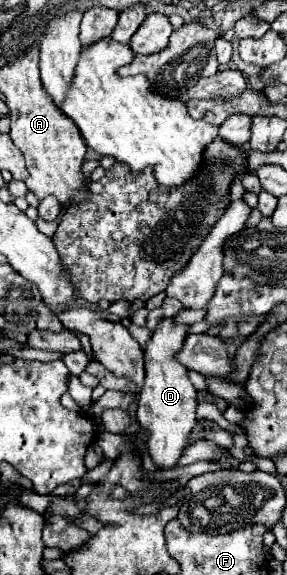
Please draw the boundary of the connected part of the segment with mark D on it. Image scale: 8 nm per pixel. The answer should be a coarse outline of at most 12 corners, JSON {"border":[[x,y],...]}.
{"border":[[160,322],[146,346],[136,418],[160,470],[196,426],[196,388],[172,362],[188,326]]}

